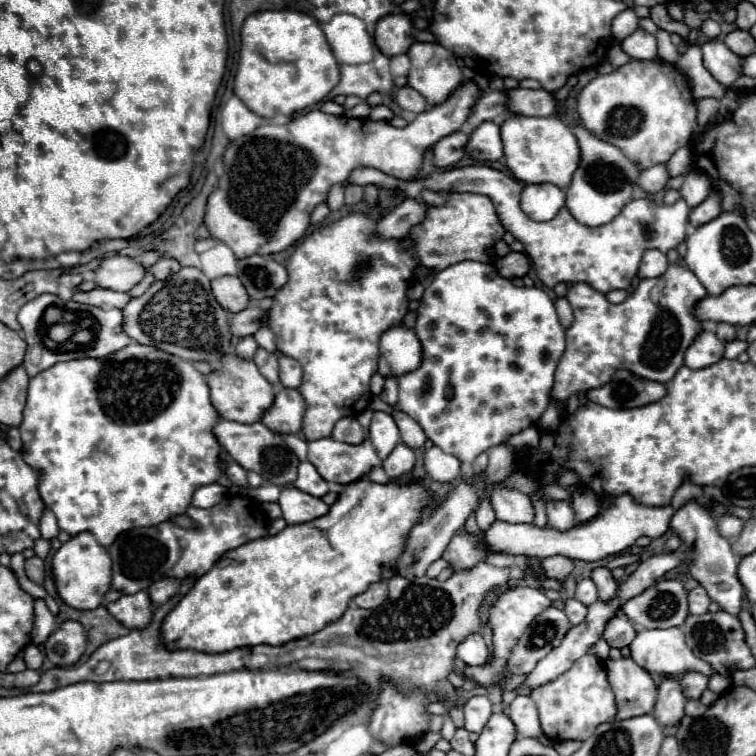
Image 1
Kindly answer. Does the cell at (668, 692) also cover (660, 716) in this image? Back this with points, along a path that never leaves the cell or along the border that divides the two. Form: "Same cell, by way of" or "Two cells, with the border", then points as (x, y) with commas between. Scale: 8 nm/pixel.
Same cell, by way of (661, 703)

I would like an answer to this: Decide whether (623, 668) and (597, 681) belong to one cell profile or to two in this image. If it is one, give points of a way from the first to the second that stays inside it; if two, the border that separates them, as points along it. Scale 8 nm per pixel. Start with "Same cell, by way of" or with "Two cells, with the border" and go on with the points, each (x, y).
Two cells, with the border (604, 661), (607, 680), (609, 681), (610, 687), (613, 689), (614, 699), (617, 705), (617, 715), (615, 716), (615, 719)

